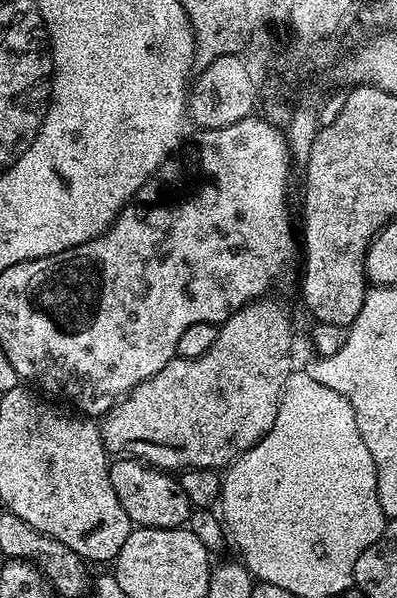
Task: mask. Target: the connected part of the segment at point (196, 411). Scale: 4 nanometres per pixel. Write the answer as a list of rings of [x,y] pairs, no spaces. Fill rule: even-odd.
[[[271,298],[247,303],[230,315],[219,327],[219,336],[209,353],[196,359],[173,358],[165,369],[153,373],[153,377],[141,381],[122,396],[101,422],[103,448],[108,456],[134,459],[163,473],[182,473],[193,467],[210,471],[226,468],[238,455],[261,441],[273,429],[273,421],[277,421],[279,402],[293,370],[291,315]]]

